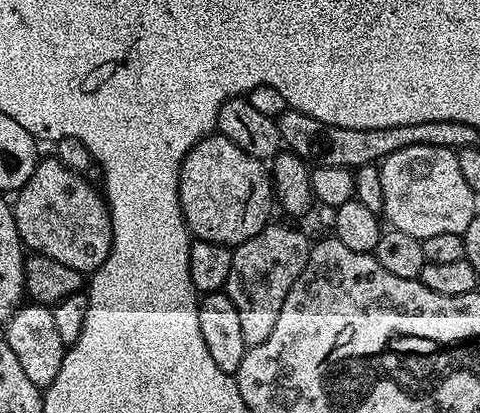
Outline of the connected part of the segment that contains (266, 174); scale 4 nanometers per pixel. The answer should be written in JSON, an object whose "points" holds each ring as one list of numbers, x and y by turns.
{"points":[[220,133,205,136,189,150,181,166,179,181,179,201,181,216,185,219,190,236,212,243,222,243,224,247,235,248,243,241,255,237,270,222,269,214,275,211,274,191,270,172,262,160,251,157,235,141]]}

